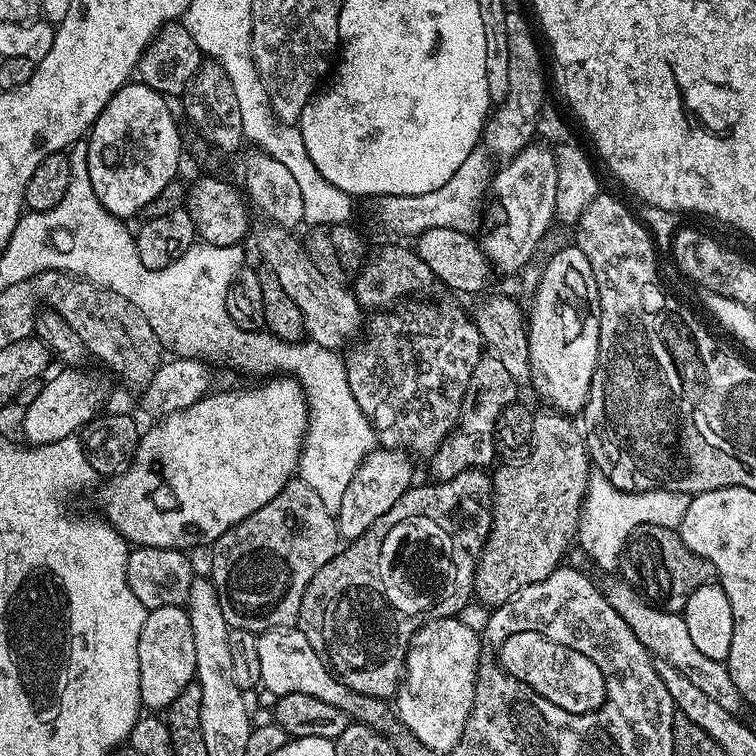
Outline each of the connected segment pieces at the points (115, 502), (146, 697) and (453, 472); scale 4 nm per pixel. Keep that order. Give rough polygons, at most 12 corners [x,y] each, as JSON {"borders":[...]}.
{"borders":[[[283,374],[153,423],[109,479],[129,545],[215,545],[297,475]],[[181,606],[151,609],[138,642],[140,702],[166,710],[196,678]],[[494,354],[474,366],[433,481],[497,459],[496,423],[518,385]]]}

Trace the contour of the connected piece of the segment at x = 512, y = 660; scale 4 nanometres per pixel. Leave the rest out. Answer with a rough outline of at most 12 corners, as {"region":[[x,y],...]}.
{"region":[[531,630],[503,645],[509,676],[575,714],[604,703],[605,672]]}

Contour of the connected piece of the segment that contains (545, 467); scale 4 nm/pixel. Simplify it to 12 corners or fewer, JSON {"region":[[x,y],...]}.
{"region":[[533,415],[492,478],[474,596],[514,598],[561,567],[581,523],[581,429]]}

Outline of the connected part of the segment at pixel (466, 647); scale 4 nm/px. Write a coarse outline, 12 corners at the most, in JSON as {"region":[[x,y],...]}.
{"region":[[429,619],[408,644],[394,705],[451,754],[472,712],[481,637]]}

